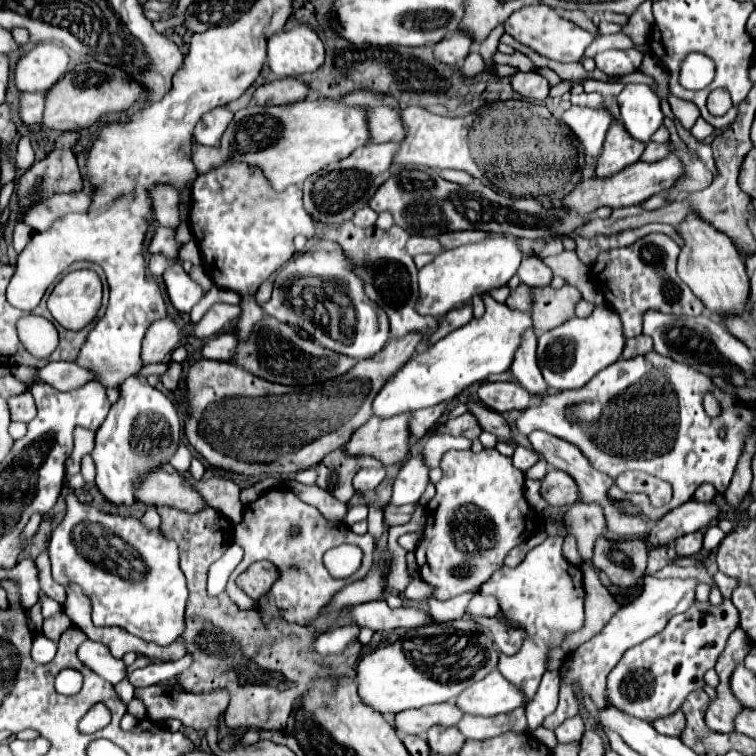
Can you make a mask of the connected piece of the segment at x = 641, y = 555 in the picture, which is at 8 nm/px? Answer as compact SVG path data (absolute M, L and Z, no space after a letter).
M599 536L591 564L605 572L613 584L633 590L645 578L647 548L641 540L611 542L605 536Z

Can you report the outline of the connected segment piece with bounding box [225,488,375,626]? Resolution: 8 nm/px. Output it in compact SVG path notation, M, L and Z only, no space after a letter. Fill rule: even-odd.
M287 488L267 490L255 502L249 502L243 508L241 522L235 524L233 542L243 546L245 556L243 556L241 564L229 576L229 582L227 582L227 588L225 588L229 598L239 608L255 608L259 612L263 624L269 624L269 622L273 622L277 618L283 618L289 624L299 624L299 626L307 626L307 624L315 622L321 616L323 608L329 604L329 600L341 588L345 588L345 584L351 584L353 580L361 580L361 576L365 576L365 572L369 572L369 564L373 564L373 548L375 548L375 540L373 540L371 534L357 536L357 534L351 532L351 528L347 524L333 524L333 522L329 522L327 518L323 518L323 514L317 508L301 502ZM291 526L299 526L301 528L301 534L297 538L293 538L289 534ZM345 542L361 546L361 550L363 550L363 564L361 564L359 572L355 572L351 578L337 580L323 566L323 554L329 548L335 548L335 546L345 544ZM255 560L271 560L281 570L279 580L257 602L249 598L235 584L235 578L241 574L241 570L247 570L247 566L253 564Z

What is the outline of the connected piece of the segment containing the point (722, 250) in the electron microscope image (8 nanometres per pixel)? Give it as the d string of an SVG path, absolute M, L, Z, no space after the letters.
M689 216L689 220L683 220L677 232L685 242L677 264L679 278L693 290L697 298L701 298L701 302L713 316L743 314L749 300L749 276L745 272L743 256L739 254L733 240L721 230L715 230L713 224L697 220L697 216Z

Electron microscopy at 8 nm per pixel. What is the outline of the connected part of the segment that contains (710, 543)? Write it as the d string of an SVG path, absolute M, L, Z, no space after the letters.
M713 524L713 526L709 526L709 528L707 528L707 532L705 532L703 548L711 552L711 550L715 550L715 548L721 544L721 540L723 540L723 538L725 538L725 534L723 534L723 532Z

